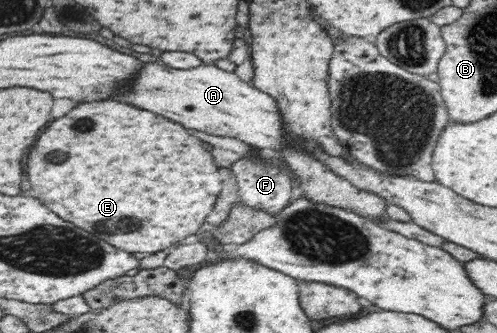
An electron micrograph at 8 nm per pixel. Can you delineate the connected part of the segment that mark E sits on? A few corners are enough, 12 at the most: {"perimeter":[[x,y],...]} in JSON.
{"perimeter":[[110,99],[41,133],[30,193],[130,254],[197,233],[224,174]]}

